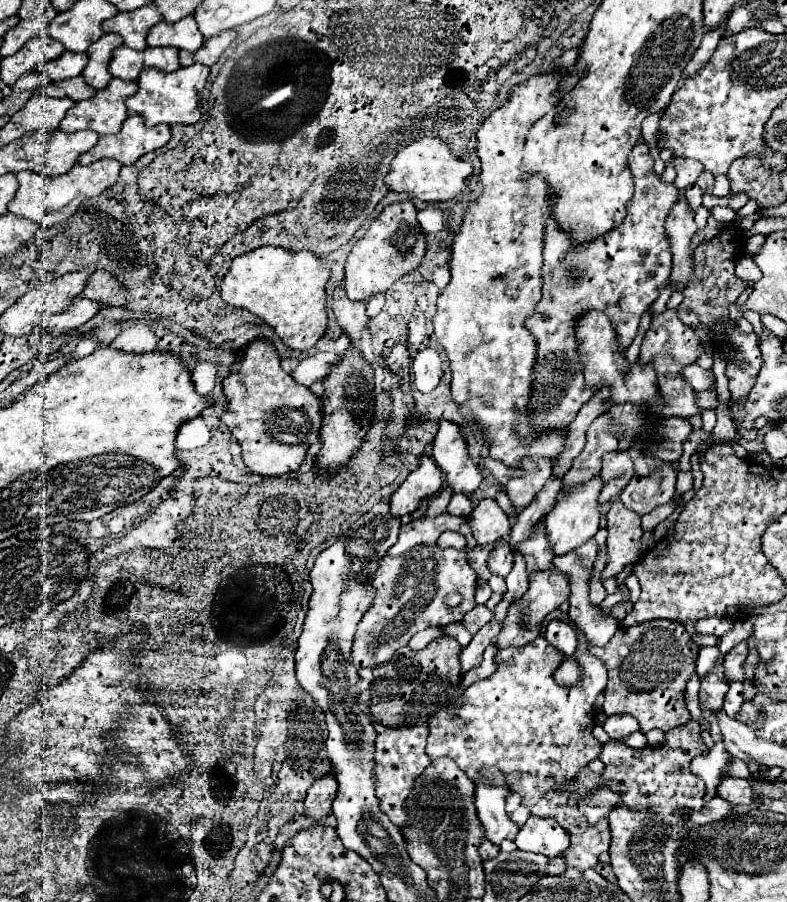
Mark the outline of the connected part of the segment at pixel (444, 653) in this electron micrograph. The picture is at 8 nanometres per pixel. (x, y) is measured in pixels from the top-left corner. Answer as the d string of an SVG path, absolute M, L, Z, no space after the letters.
M442 635L428 643L422 651L408 651L406 655L394 655L390 661L374 669L374 681L370 683L370 715L376 723L396 729L412 723L428 721L438 711L446 709L460 685L460 645L454 637Z

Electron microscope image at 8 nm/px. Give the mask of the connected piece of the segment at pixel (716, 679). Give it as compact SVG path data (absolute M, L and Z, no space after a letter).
M720 661L718 665L700 681L700 709L704 719L710 723L710 735L714 741L720 741L720 727L716 721L718 711L722 711L722 701L728 691L726 679L720 679Z

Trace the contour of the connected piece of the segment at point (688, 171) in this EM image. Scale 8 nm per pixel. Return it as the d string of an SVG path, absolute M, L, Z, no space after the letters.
M674 159L674 167L676 167L676 181L674 181L674 185L678 189L686 189L688 185L696 183L698 175L704 171L702 163L692 161L692 159Z

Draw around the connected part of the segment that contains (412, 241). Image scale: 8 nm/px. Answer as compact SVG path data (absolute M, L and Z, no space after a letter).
M412 201L392 203L372 221L366 235L354 245L344 265L344 289L350 301L366 303L378 293L386 293L400 277L416 271L426 255L426 235L416 219Z

